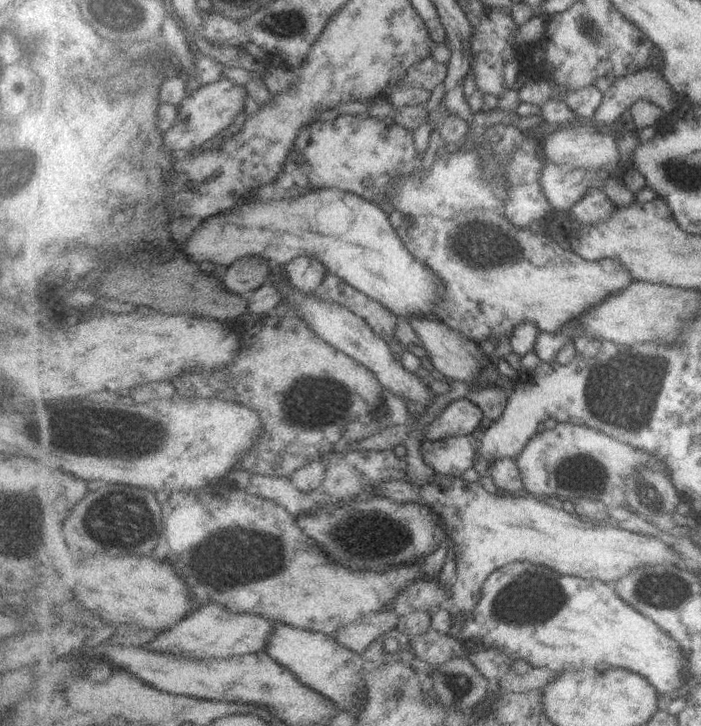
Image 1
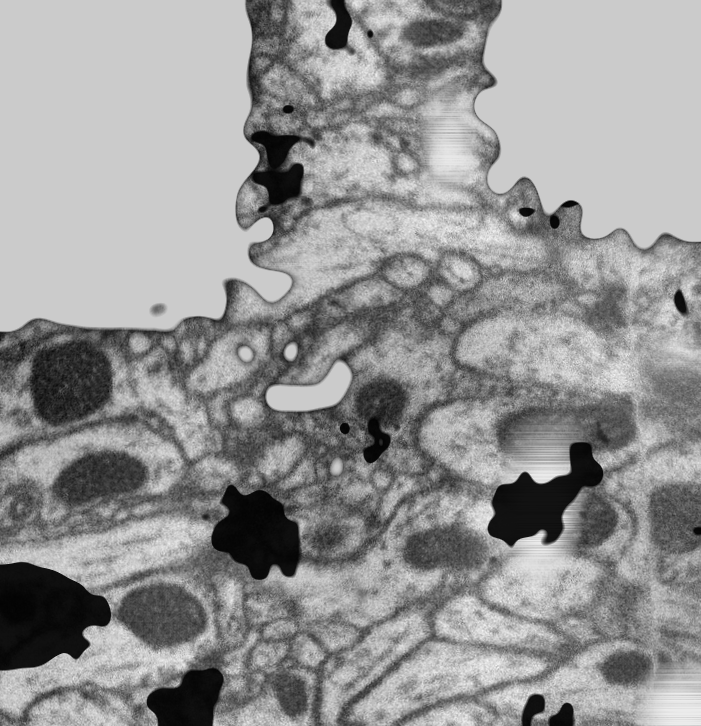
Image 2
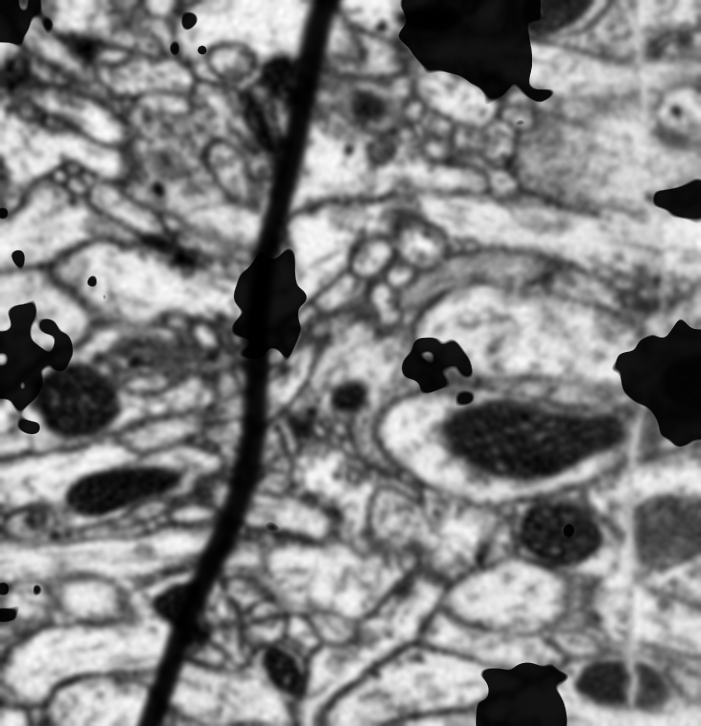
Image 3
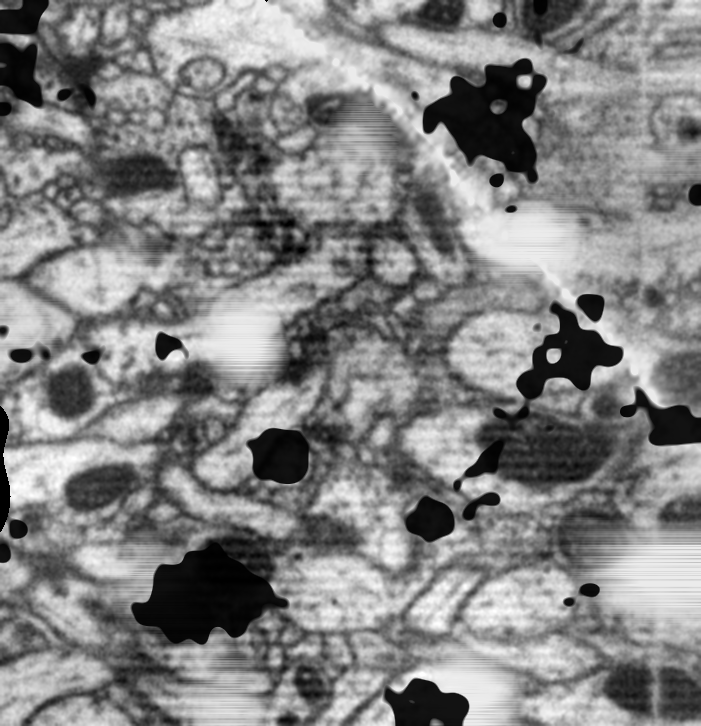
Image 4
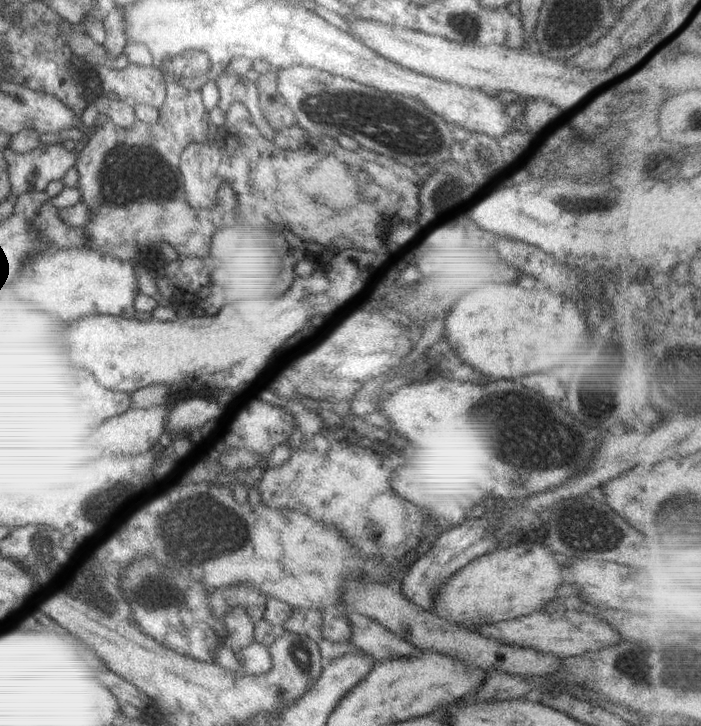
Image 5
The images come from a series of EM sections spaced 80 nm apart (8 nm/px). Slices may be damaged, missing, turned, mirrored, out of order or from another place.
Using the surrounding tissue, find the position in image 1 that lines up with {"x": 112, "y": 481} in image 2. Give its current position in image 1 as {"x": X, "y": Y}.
{"x": 576, "y": 478}

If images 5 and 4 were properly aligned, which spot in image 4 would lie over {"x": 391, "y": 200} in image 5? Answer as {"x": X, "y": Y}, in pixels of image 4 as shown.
{"x": 371, "y": 195}

